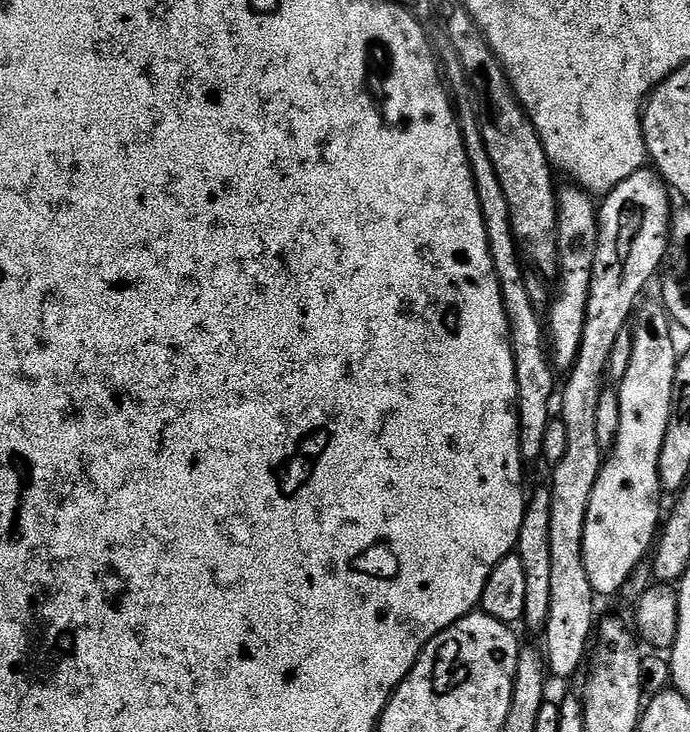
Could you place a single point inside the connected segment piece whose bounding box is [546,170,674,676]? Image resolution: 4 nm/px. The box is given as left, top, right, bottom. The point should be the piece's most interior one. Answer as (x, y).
(635, 218)

